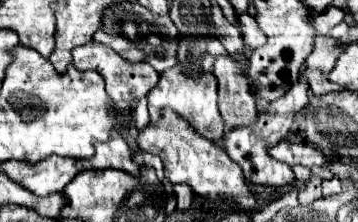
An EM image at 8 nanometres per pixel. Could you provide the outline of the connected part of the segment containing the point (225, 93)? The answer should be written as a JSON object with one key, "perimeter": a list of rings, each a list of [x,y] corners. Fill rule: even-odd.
{"perimeter":[[[245,55],[237,57],[217,57],[215,59],[215,79],[219,85],[219,111],[225,123],[229,123],[231,127],[241,127],[241,125],[249,125],[257,121],[257,109],[255,109],[255,101],[251,101],[251,93],[249,93],[249,81],[243,75],[243,66],[241,63],[245,61]]]}

